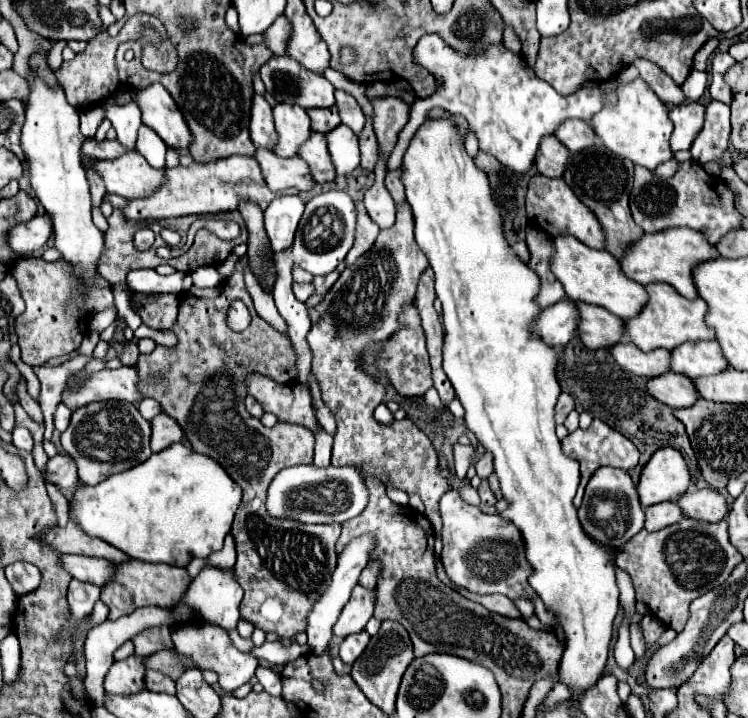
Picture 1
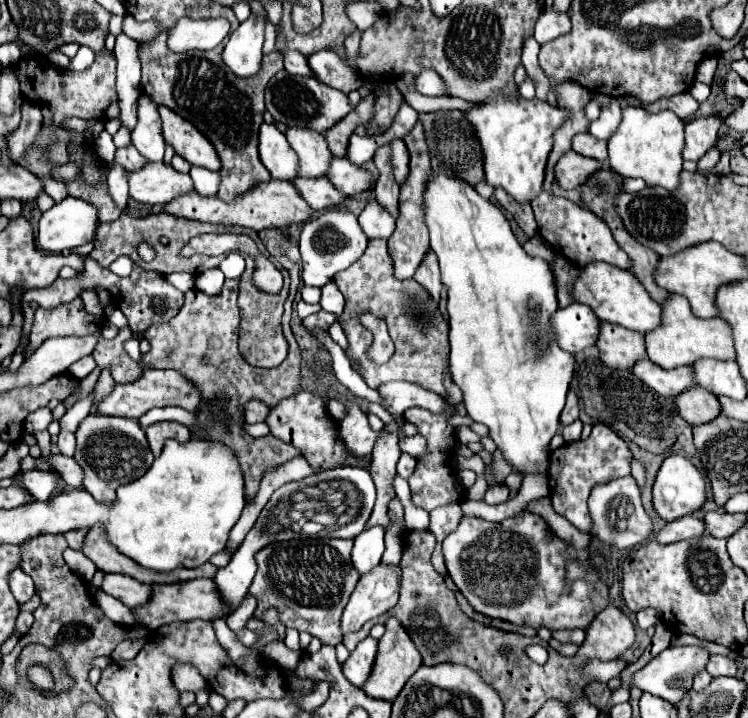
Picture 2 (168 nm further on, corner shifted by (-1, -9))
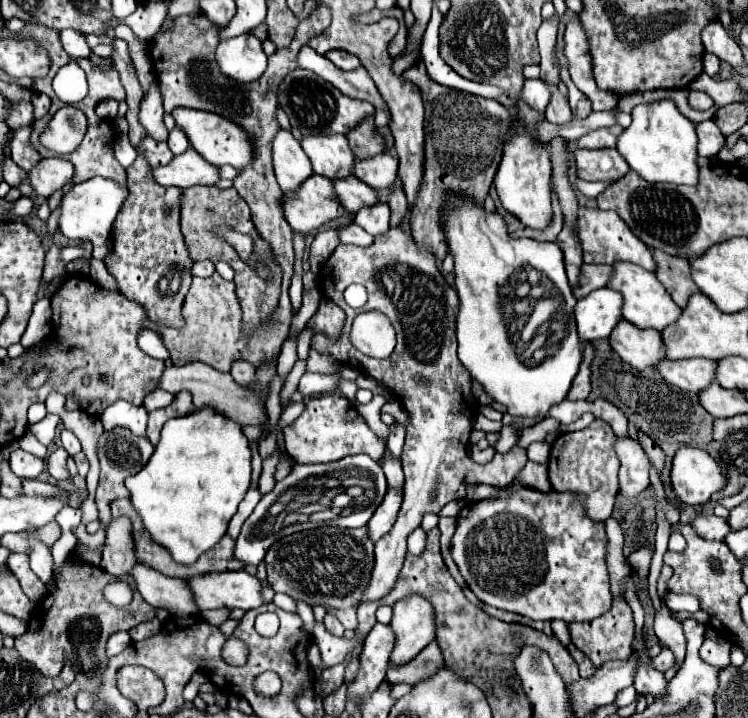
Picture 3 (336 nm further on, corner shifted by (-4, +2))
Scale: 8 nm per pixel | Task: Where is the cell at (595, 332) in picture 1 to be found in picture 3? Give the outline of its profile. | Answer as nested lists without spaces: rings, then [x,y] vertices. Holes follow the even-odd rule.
[[[626,319],[618,321],[610,335],[610,345],[624,363],[638,371],[654,367],[656,361],[664,359],[664,343],[660,333],[656,329],[640,329]]]

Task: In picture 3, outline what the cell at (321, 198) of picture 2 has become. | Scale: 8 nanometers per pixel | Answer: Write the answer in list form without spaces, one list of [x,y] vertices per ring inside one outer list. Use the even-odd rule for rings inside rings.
[[[352,175],[344,177],[344,179],[336,179],[336,181],[332,181],[332,185],[334,185],[336,199],[350,213],[356,213],[362,207],[370,207],[370,205],[378,203],[376,191]]]

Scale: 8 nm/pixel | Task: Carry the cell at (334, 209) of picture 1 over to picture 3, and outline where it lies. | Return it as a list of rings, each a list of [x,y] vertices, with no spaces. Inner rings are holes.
[[[348,221],[342,227],[338,227],[338,237],[340,237],[340,245],[360,245],[360,247],[368,247],[374,241],[374,237],[370,233],[366,233],[354,221]]]

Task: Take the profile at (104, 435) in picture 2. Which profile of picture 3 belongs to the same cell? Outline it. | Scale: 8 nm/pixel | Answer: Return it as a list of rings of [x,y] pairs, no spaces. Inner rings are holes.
[[[116,427],[112,431],[104,431],[102,437],[98,439],[98,459],[100,459],[100,483],[96,489],[96,505],[98,505],[98,513],[100,513],[100,523],[104,525],[104,529],[108,529],[110,525],[110,503],[114,499],[122,499],[128,497],[128,489],[124,487],[124,479],[128,475],[136,475],[152,457],[154,453],[154,445],[148,441],[148,437],[138,437],[134,435],[130,429],[124,427]]]

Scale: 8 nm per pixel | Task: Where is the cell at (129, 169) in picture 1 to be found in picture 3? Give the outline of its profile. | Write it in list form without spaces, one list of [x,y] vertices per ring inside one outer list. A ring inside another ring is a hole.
[[[188,147],[186,153],[176,155],[168,165],[152,169],[152,177],[158,185],[186,189],[192,185],[214,185],[218,181],[218,169]]]

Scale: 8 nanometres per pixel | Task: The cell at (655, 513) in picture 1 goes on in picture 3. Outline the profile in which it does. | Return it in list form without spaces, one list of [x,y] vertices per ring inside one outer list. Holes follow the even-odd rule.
[[[698,513],[690,525],[702,539],[712,539],[712,541],[724,541],[728,531],[732,531],[726,519],[720,519],[712,513]]]

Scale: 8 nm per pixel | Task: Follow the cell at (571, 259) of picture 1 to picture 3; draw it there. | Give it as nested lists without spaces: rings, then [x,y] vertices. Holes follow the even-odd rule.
[[[616,261],[612,265],[612,277],[608,281],[608,287],[618,291],[624,299],[622,303],[622,317],[628,319],[630,323],[638,325],[638,327],[652,327],[656,331],[662,331],[666,325],[670,325],[672,321],[676,321],[676,317],[680,315],[680,307],[672,301],[672,297],[668,297],[666,289],[656,281],[652,271],[640,269],[634,263],[624,263],[624,261]]]

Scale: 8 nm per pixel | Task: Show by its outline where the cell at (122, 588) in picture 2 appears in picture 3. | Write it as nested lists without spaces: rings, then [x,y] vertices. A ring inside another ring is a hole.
[[[134,565],[130,575],[134,577],[136,589],[146,603],[152,607],[162,607],[176,617],[198,615],[196,605],[192,605],[192,593],[182,579],[170,579],[146,565]]]

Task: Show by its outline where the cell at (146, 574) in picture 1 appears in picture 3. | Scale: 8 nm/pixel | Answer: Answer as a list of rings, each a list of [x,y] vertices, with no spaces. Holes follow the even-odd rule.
[[[246,571],[204,573],[186,579],[198,611],[206,609],[256,609],[264,601],[260,597],[260,581]]]

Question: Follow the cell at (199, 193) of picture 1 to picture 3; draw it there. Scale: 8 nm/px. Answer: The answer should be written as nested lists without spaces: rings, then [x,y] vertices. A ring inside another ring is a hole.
[[[310,175],[296,191],[286,193],[282,199],[282,211],[290,227],[302,233],[318,229],[336,217],[348,215],[348,211],[344,211],[332,195],[332,181],[320,175]]]

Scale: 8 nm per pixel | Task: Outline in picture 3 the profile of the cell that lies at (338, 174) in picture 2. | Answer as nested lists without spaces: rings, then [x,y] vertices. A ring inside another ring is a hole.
[[[380,153],[362,161],[356,159],[352,165],[352,175],[356,175],[372,189],[390,187],[398,179],[398,159],[388,153]]]

